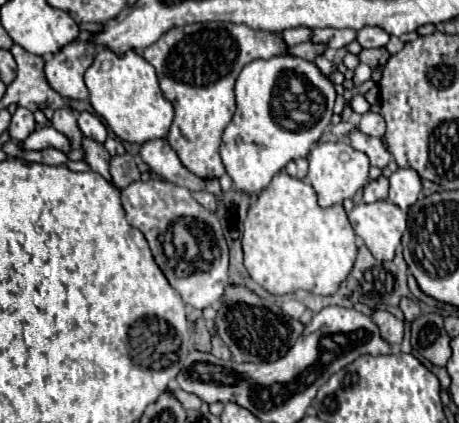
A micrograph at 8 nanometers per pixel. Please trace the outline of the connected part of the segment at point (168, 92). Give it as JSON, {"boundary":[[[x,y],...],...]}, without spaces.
{"boundary":[[[234,23],[176,27],[144,49],[142,57],[156,69],[162,95],[174,105],[174,121],[166,141],[190,173],[200,179],[218,179],[226,173],[218,149],[222,131],[230,123],[230,115],[234,115],[234,79],[246,63],[282,53],[286,53],[286,45],[280,35]]]}

